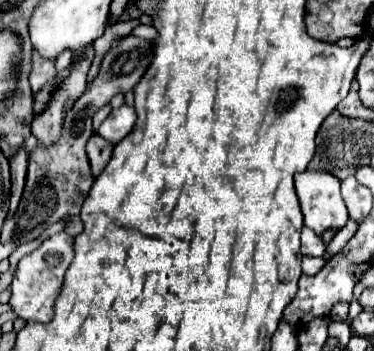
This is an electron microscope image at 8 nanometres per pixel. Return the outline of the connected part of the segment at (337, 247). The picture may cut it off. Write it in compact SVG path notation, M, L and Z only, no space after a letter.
M350 218L348 224L346 224L346 226L332 238L332 242L328 244L328 248L326 248L326 252L324 252L324 260L330 260L332 256L336 256L336 254L346 246L346 242L354 236L356 228L358 228L358 224L352 222L352 218Z

